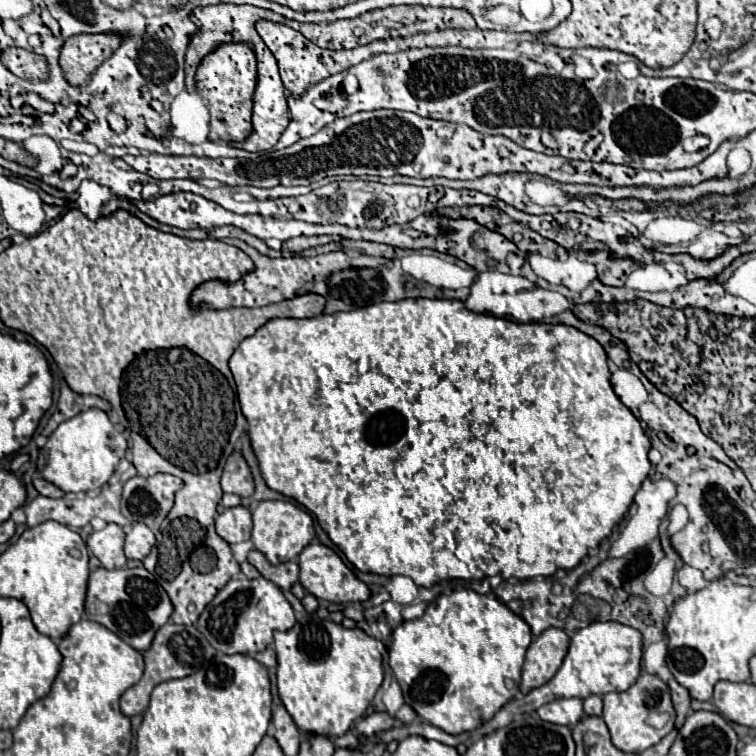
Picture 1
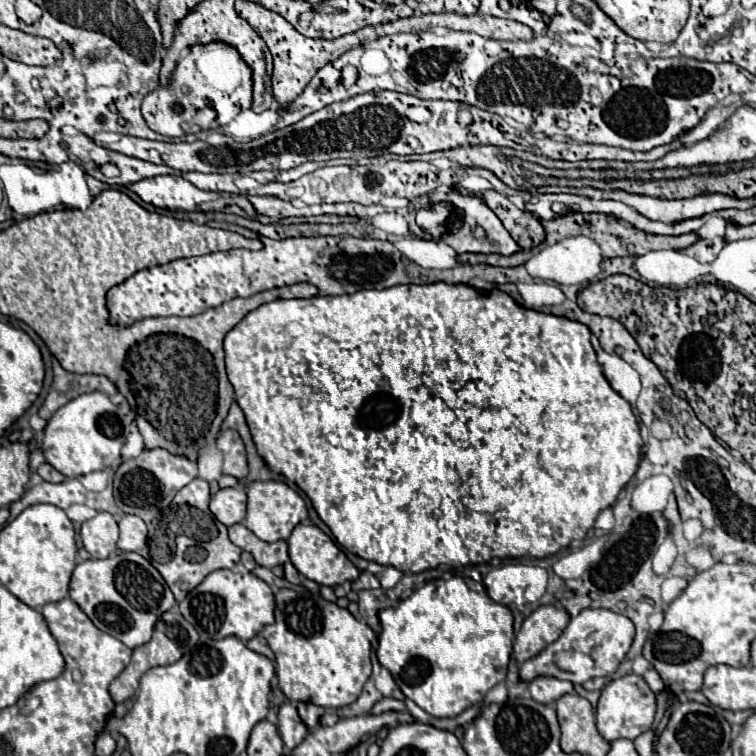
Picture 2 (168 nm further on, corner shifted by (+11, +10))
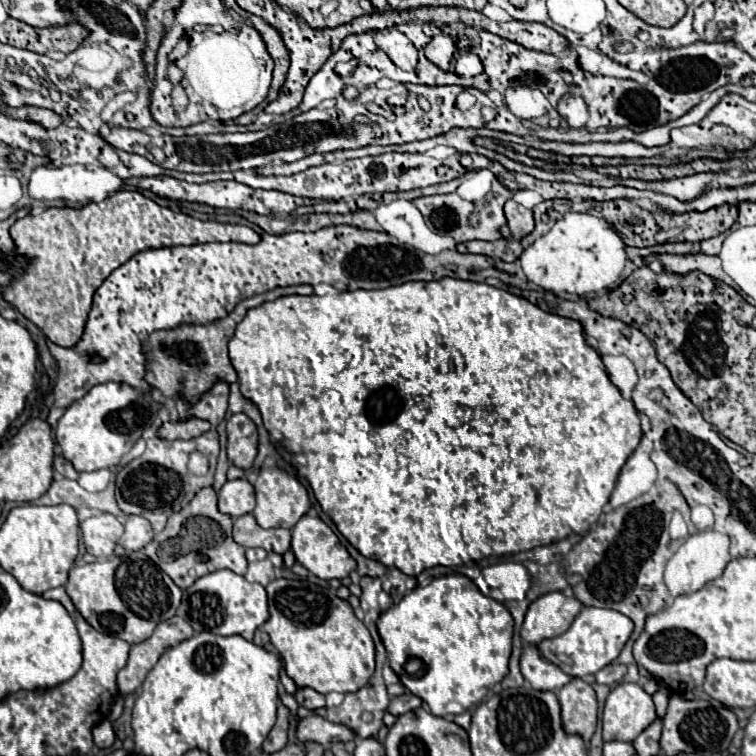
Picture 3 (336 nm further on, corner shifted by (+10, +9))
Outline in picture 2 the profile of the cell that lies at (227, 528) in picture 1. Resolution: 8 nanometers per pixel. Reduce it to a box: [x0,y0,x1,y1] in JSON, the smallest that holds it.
[210,486,246,526]

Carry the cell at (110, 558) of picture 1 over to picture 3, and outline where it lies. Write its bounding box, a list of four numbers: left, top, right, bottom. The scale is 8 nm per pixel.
[81,513,123,559]

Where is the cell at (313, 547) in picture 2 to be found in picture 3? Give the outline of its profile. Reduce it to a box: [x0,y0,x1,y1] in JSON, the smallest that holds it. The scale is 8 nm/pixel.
[291,517,355,579]

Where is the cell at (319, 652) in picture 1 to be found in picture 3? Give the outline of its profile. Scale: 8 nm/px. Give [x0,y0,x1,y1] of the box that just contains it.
[263,577,375,695]

